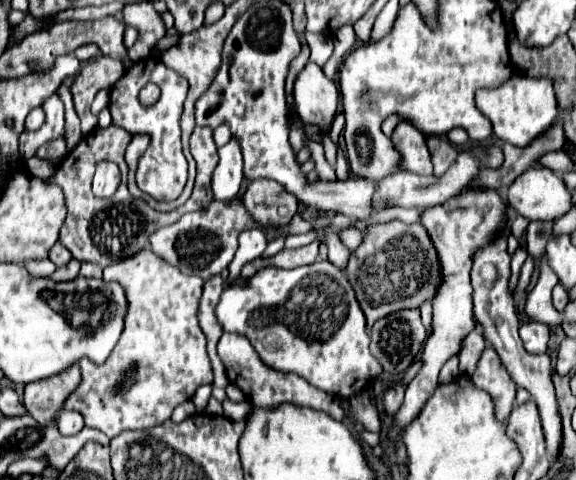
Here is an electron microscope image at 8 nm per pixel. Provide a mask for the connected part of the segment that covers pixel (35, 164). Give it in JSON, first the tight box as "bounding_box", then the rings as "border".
{"bounding_box":[26,158,54,178],"border":[[[30,158],[26,160],[26,170],[32,174],[32,176],[38,176],[38,178],[50,178],[52,172],[54,172],[54,164],[50,162],[44,162],[40,158]]]}

